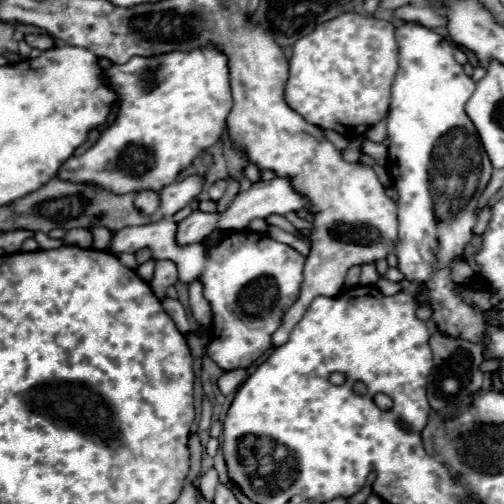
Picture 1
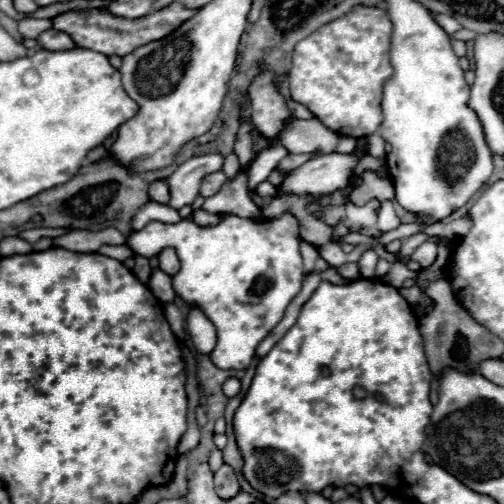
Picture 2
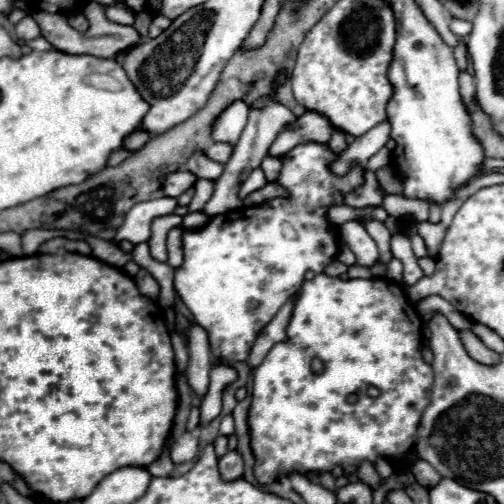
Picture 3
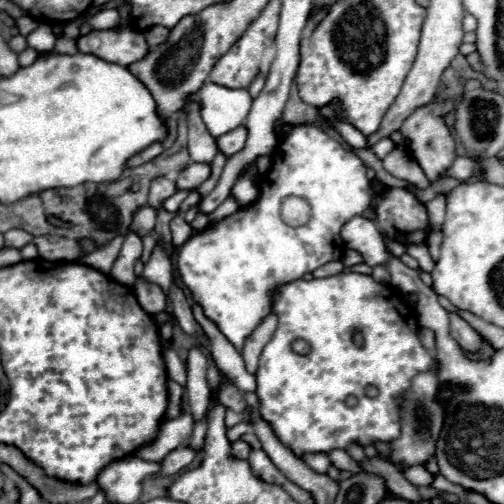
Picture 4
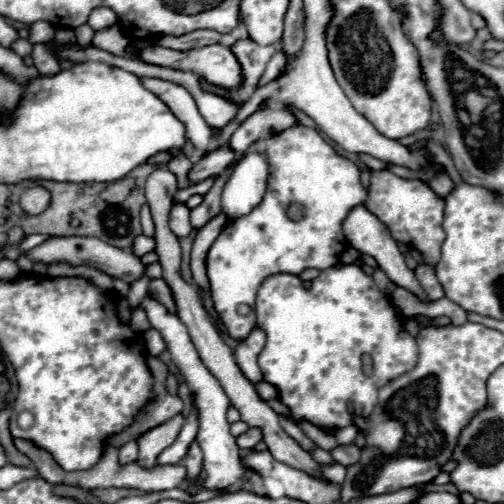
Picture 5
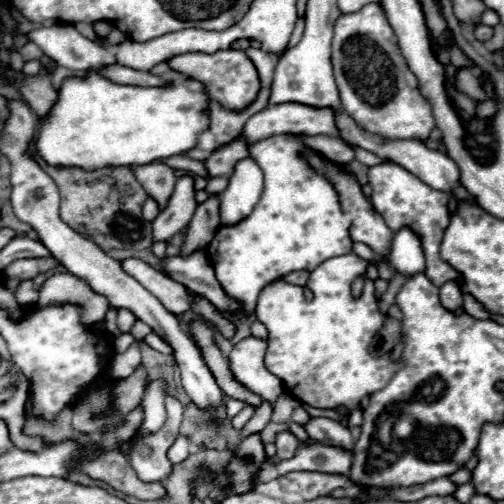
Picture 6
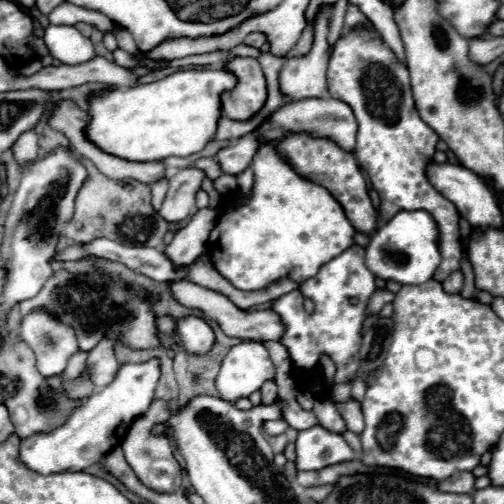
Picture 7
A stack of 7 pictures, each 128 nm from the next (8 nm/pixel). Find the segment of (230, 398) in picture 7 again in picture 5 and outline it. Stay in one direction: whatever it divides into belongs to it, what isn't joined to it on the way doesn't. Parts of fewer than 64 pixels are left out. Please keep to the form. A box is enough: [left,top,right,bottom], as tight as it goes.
[234,328,316,450]

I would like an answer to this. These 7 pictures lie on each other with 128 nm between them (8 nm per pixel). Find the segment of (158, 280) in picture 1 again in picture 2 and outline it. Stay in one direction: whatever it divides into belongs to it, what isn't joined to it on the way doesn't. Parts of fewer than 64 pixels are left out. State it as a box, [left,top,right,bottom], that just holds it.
[160,248,180,276]

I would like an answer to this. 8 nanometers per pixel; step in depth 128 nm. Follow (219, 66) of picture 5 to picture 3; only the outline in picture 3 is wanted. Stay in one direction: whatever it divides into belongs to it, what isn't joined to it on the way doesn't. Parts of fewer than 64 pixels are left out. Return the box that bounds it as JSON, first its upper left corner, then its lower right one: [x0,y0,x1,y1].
[32,2,140,58]

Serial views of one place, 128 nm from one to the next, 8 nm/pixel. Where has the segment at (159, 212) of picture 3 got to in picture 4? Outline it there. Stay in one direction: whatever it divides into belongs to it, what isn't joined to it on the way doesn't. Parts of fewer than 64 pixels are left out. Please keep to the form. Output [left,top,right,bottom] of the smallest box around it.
[76,190,190,276]

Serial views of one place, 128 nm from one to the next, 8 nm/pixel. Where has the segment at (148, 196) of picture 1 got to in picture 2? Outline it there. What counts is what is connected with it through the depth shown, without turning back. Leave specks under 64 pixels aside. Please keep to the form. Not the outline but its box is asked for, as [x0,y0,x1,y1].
[150,180,170,204]

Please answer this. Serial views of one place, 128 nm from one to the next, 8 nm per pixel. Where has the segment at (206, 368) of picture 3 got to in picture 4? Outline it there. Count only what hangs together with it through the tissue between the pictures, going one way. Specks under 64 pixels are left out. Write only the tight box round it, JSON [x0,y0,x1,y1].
[186,346,210,422]

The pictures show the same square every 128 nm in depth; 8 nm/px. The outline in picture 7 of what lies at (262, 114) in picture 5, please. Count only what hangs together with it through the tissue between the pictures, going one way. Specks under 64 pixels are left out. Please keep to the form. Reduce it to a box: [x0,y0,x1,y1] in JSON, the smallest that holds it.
[272,96,356,152]

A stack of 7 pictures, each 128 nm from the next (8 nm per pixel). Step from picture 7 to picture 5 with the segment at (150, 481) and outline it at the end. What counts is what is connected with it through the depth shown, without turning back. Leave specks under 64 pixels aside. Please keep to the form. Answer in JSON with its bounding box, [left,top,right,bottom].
[138,414,184,468]

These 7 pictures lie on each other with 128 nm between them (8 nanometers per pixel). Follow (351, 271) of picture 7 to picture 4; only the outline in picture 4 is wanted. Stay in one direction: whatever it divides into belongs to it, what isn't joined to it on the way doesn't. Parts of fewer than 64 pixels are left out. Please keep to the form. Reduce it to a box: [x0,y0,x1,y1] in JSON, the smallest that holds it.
[256,272,432,456]

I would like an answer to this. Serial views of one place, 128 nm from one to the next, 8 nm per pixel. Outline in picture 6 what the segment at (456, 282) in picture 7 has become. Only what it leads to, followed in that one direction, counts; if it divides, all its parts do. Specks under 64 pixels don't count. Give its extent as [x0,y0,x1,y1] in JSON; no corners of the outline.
[440,280,462,310]

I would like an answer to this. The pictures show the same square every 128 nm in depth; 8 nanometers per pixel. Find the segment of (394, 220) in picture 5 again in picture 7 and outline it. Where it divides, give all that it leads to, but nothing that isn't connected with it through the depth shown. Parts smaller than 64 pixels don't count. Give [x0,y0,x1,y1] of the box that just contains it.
[326,26,460,282]

